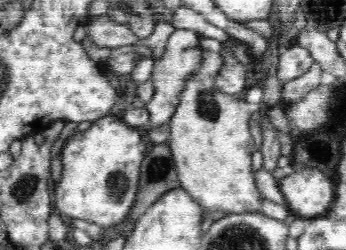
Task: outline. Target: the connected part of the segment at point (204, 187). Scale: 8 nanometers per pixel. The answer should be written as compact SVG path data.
M203 51L200 71L184 85L178 107L168 121L171 129L169 148L177 181L202 210L255 213L263 200L252 169L255 149L249 123L258 106L245 95L226 95L214 87L214 78L223 63L224 57L218 52Z

